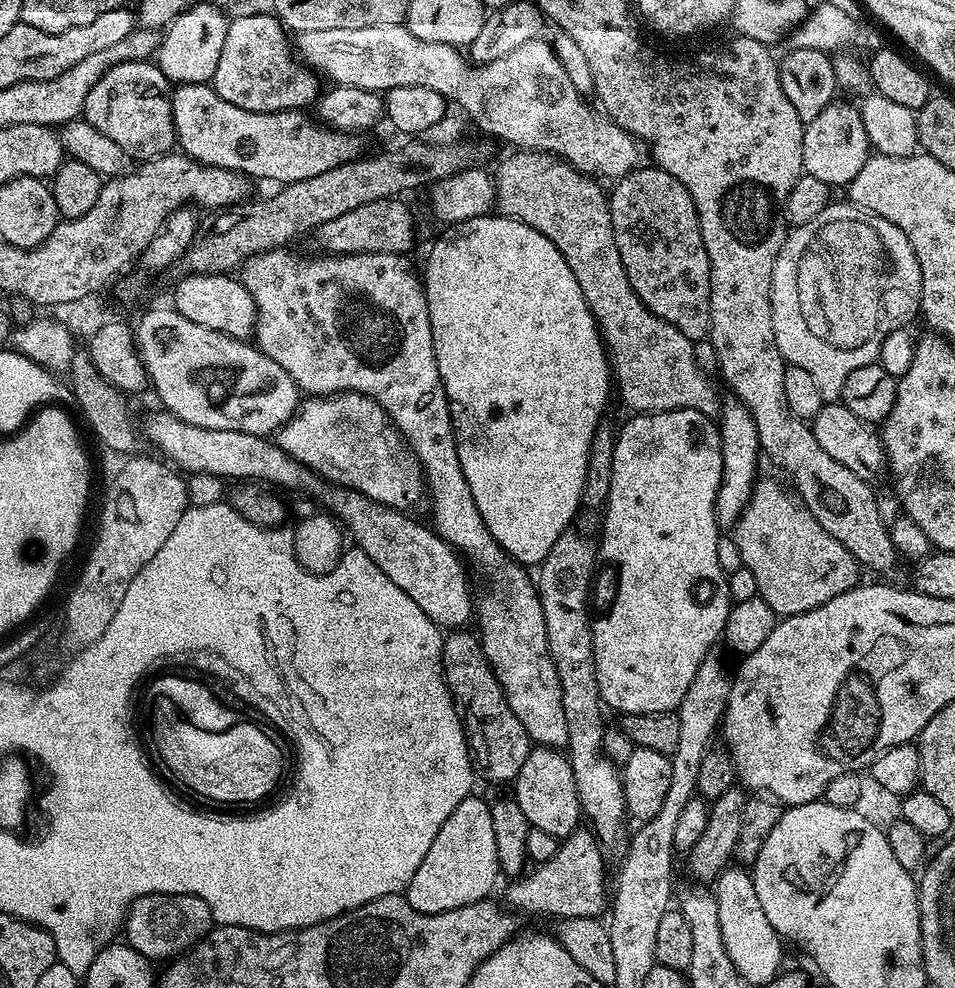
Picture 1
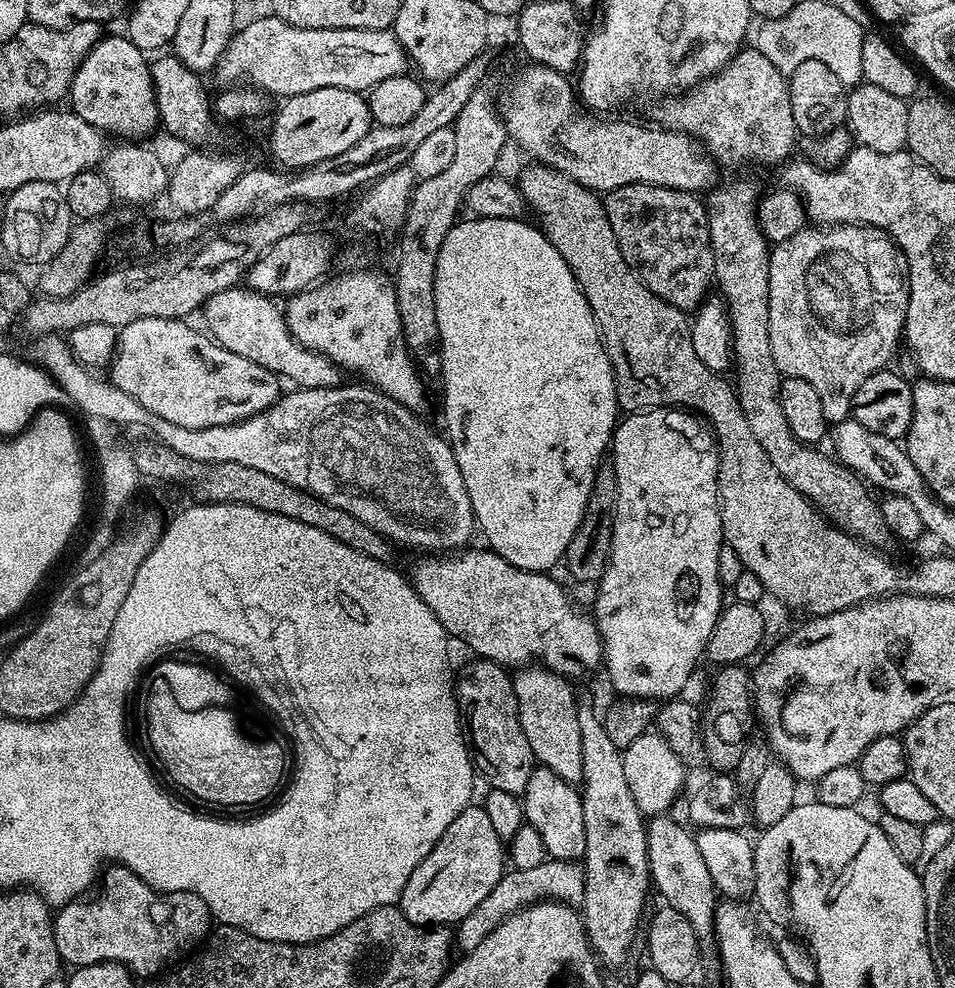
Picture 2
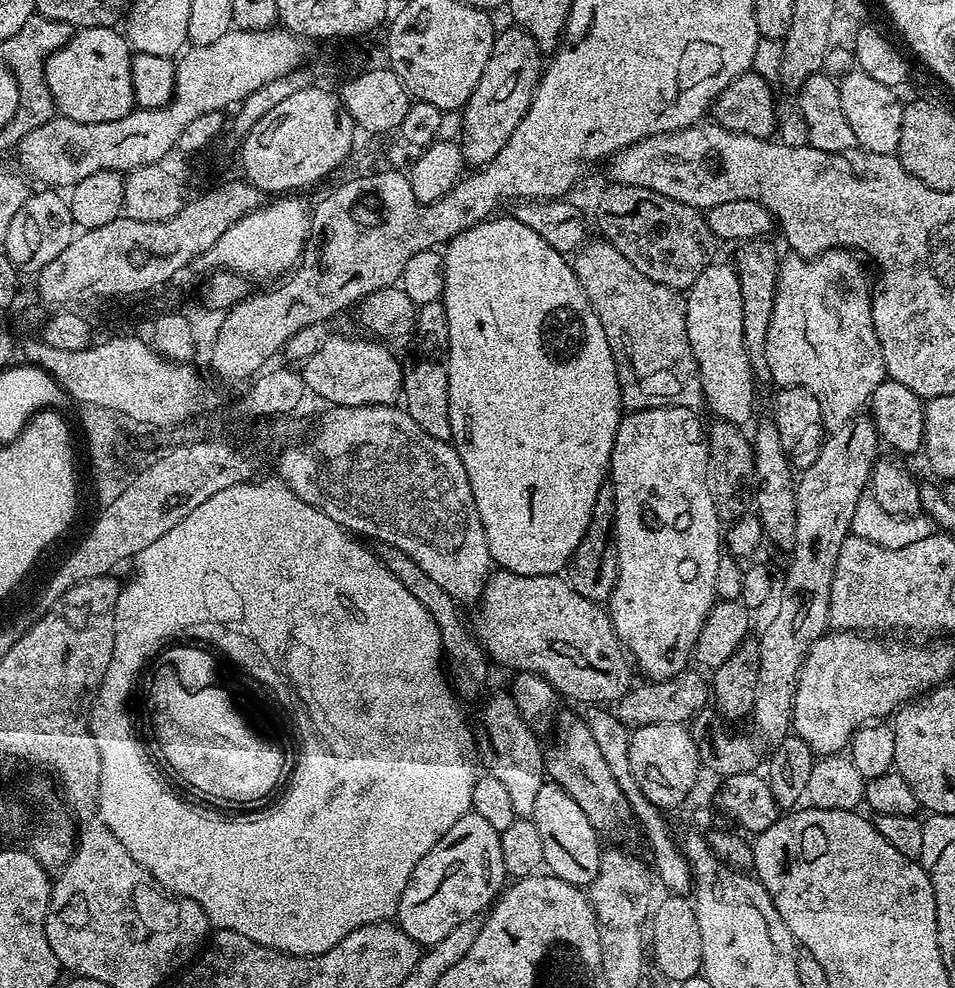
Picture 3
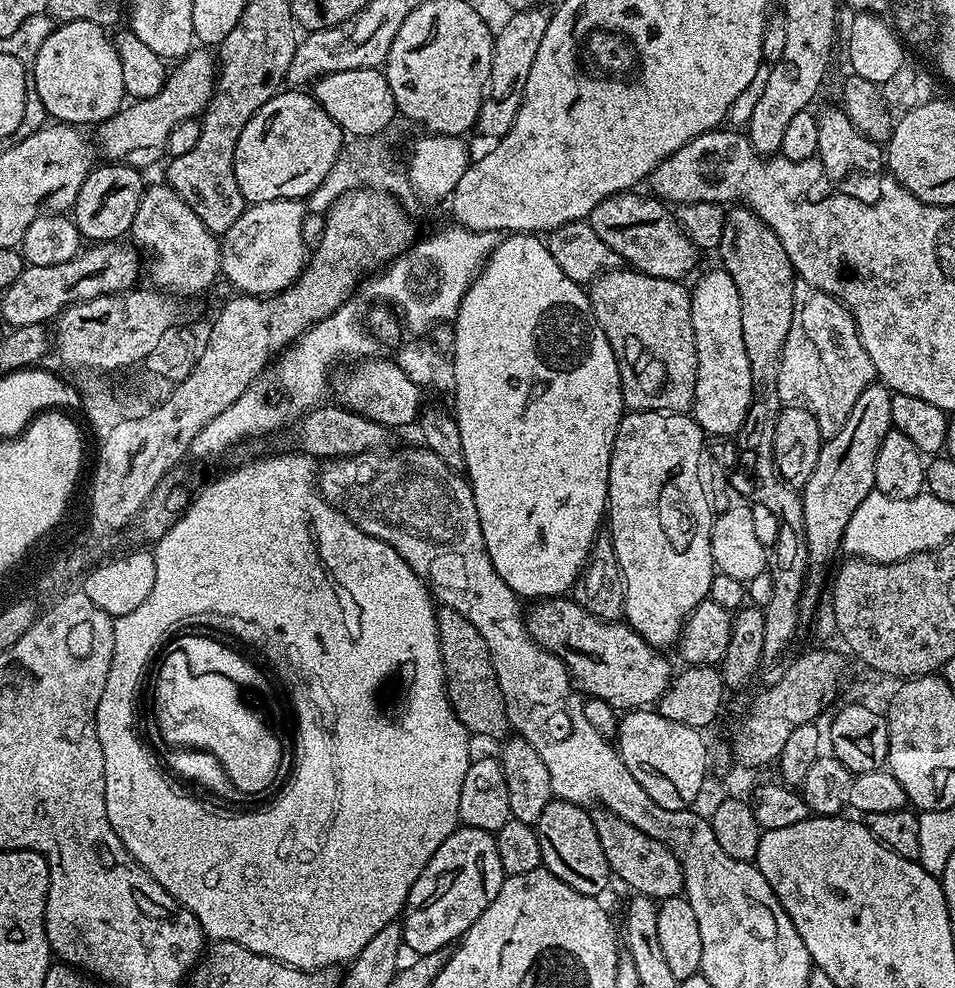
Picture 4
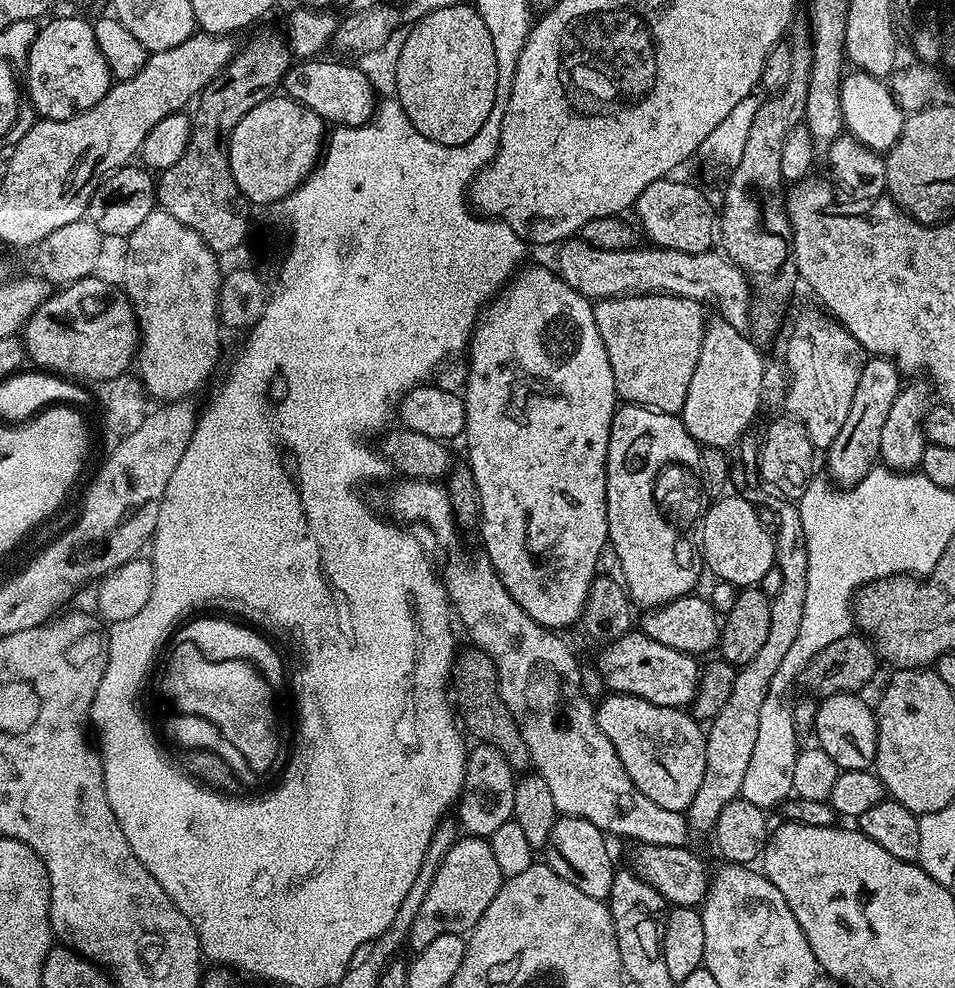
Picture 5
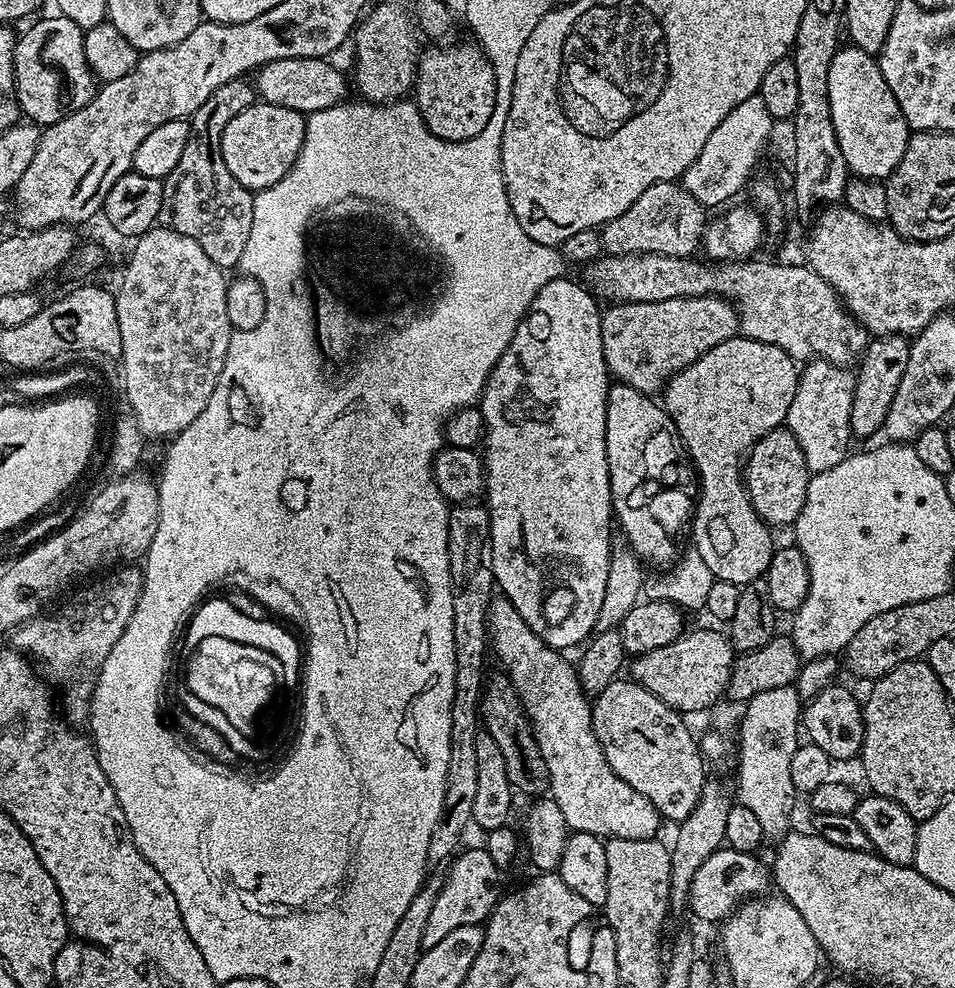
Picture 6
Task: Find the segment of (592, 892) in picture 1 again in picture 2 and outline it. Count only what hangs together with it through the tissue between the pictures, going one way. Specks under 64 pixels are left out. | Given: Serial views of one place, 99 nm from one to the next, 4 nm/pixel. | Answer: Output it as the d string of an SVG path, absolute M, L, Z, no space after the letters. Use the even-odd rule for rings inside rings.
M544 860L542 866L534 866L530 870L518 870L512 868L505 871L500 881L462 918L454 928L454 944L461 953L474 950L490 930L494 930L507 916L514 914L520 908L526 908L529 904L541 902L555 902L558 904L583 905L584 902L584 870L579 863L570 860Z

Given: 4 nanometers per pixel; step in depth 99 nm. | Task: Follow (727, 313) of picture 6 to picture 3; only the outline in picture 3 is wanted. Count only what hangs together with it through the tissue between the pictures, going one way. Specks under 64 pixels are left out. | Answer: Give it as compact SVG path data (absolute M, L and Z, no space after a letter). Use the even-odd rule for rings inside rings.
M603 238L589 239L584 247L575 253L571 265L590 302L592 312L598 322L602 322L602 330L606 330L606 342L610 342L610 354L616 363L621 405L628 410L699 409L704 404L704 391L696 359L690 350L690 338L686 334L685 297L677 289L667 288L638 274L638 270L634 270L634 266L630 266L630 262L626 262L626 258L618 254L616 247Z

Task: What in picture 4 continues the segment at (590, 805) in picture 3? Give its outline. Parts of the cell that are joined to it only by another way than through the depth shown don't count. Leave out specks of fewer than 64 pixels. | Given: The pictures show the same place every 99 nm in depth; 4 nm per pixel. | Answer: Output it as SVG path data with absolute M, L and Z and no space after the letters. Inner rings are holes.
M596 810L592 812L594 830L598 830L598 842L602 842L602 854L606 854L609 873L616 876L633 893L651 896L659 902L671 896L681 895L684 891L684 871L674 858L674 854L662 842L642 834L630 822L618 818L613 812Z

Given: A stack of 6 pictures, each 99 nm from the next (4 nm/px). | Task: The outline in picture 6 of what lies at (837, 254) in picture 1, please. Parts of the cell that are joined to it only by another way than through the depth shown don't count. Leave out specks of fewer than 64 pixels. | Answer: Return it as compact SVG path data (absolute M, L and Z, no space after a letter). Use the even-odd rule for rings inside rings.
M817 359L803 365L786 426L798 438L798 446L802 446L802 458L806 458L809 473L830 470L830 466L838 466L850 454L848 443L854 440L850 406L854 402L855 385L855 375L847 367Z

